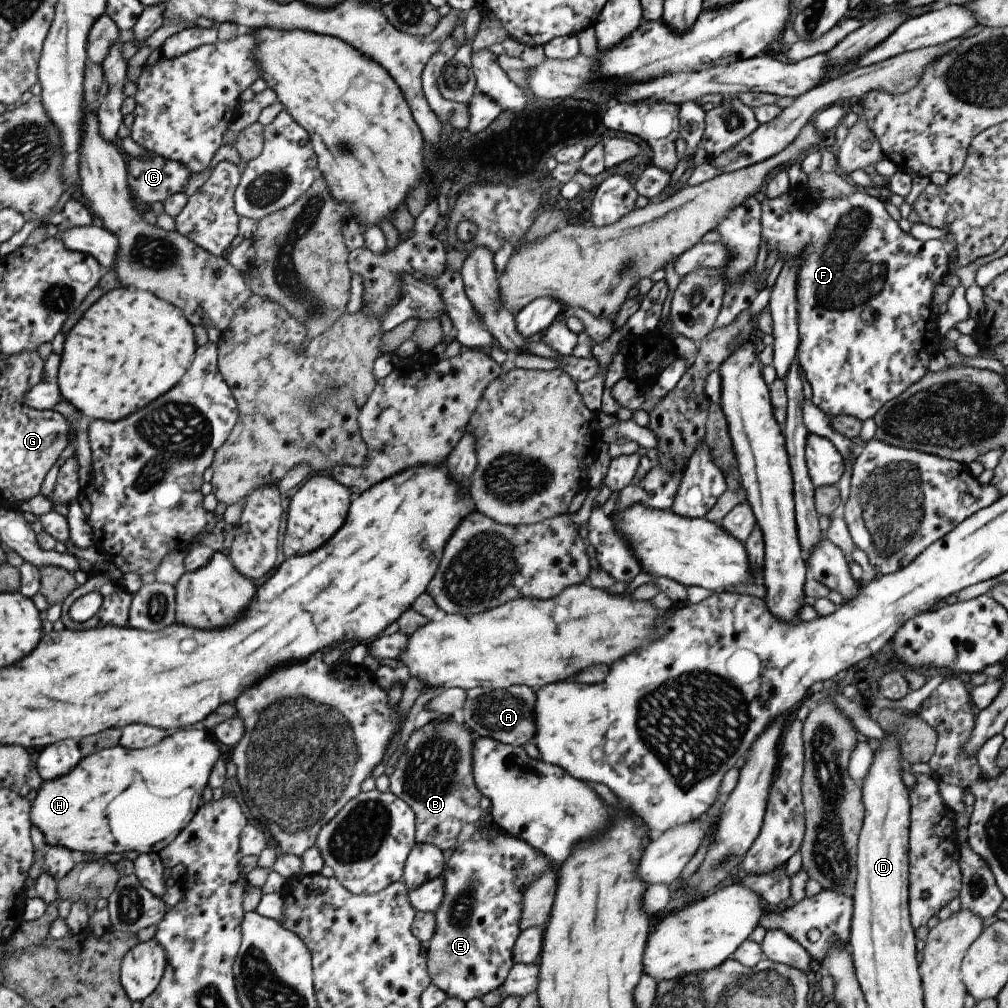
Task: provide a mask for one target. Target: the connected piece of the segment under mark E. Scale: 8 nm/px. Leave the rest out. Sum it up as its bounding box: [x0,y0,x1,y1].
[427,830,552,1002]

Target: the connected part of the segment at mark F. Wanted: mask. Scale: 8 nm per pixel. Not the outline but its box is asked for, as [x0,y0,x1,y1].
[762,186,948,421]

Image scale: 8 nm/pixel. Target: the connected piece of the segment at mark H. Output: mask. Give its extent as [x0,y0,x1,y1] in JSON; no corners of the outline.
[30,726,222,860]

